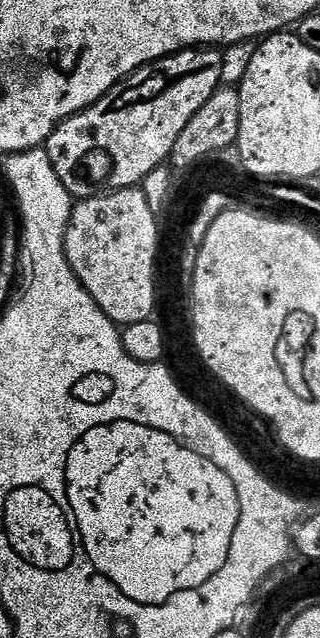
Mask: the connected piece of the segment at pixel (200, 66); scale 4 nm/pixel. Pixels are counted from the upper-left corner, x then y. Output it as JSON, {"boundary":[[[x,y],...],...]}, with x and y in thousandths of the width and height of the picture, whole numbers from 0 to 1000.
{"boundary":[[[597,74],[588,80],[550,80],[544,86],[528,86],[519,92],[494,92],[488,99],[466,99],[456,105],[438,105],[413,118],[400,118],[394,124],[381,124],[378,129],[356,133],[331,149],[309,152],[309,158],[297,158],[281,168],[259,171],[219,187],[197,188],[166,204],[147,226],[147,235],[159,246],[159,259],[172,259],[172,271],[184,277],[184,284],[197,284],[203,295],[241,315],[294,312],[300,306],[334,306],[344,299],[381,299],[400,293],[428,293],[450,287],[459,271],[472,271],[488,262],[506,260],[538,245],[547,221],[559,221],[559,208],[572,208],[572,202],[584,202],[584,190],[597,190],[597,183],[609,183],[609,177],[622,177],[622,171],[634,171],[634,165],[647,165],[647,158],[659,158],[659,152],[678,144],[681,136],[694,135],[694,121],[697,89],[688,78],[663,74]]]}

